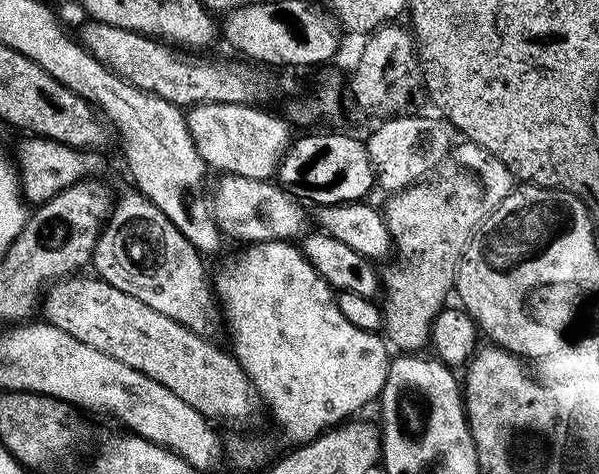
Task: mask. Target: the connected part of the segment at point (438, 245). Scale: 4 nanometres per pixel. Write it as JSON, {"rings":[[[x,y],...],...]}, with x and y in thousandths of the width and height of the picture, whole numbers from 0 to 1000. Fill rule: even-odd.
{"rings":[[[770,300],[770,306],[765,302],[755,314],[753,329],[755,335],[728,367],[654,407],[639,437],[643,475],[656,504],[659,540],[663,532],[669,546],[639,574],[639,692],[644,703],[649,698],[648,724],[658,736],[663,732],[661,741],[669,747],[701,745],[708,736],[703,732],[718,724],[723,675],[745,648],[748,633],[743,631],[758,614],[763,565],[770,557],[776,521],[803,470],[830,441],[840,418],[853,411],[860,395],[853,359],[846,359],[846,350],[840,350],[840,342],[833,342],[820,316],[806,316],[806,308]]]}

